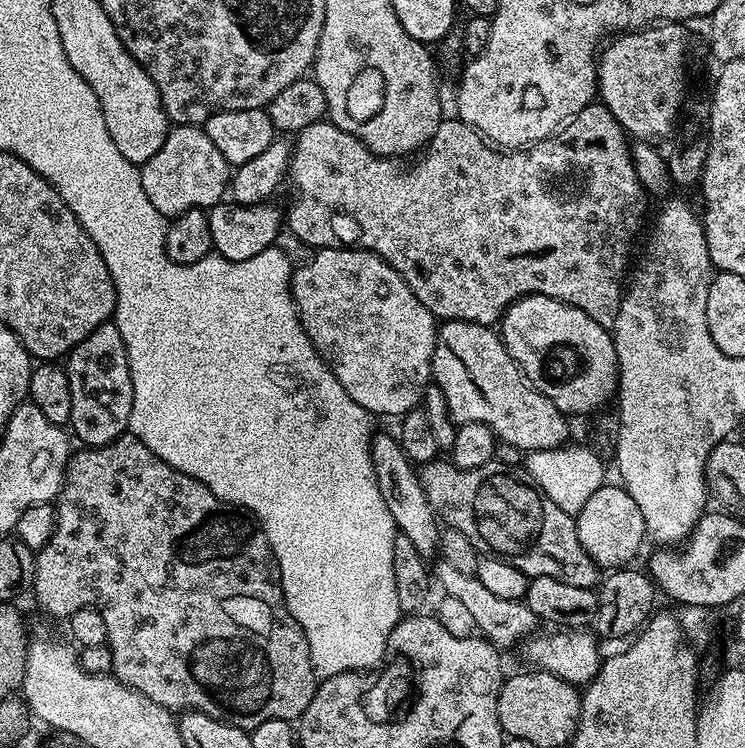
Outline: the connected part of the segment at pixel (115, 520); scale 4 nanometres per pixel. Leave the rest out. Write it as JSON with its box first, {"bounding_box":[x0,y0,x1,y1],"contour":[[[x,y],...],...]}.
{"bounding_box":[32,434,318,730],"contour":[[[125,434],[101,448],[84,446],[79,450],[81,452],[71,453],[68,468],[64,472],[64,487],[54,501],[54,534],[44,549],[36,553],[32,592],[40,603],[41,610],[52,616],[67,618],[74,614],[74,610],[98,609],[102,618],[106,618],[108,627],[106,647],[112,651],[111,675],[126,686],[138,690],[138,694],[146,694],[146,698],[150,698],[150,702],[158,702],[158,706],[169,710],[180,708],[179,710],[201,712],[245,730],[257,728],[262,722],[271,720],[299,721],[306,706],[310,706],[310,698],[314,698],[318,677],[312,669],[306,634],[284,601],[280,571],[272,547],[264,529],[256,523],[255,516],[235,504],[225,504],[193,476],[182,474],[174,466],[162,462],[162,458],[150,451],[137,436]]]}

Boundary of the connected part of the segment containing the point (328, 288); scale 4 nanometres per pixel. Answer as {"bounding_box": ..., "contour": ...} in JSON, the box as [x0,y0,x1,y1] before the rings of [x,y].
{"bounding_box":[292,246,437,418],"contour":[[[347,246],[321,248],[313,251],[311,255],[312,257],[301,268],[299,265],[292,273],[292,301],[296,304],[296,313],[300,315],[300,324],[306,330],[310,342],[320,351],[320,357],[328,363],[328,369],[332,371],[334,378],[338,378],[338,382],[342,382],[346,394],[350,394],[350,398],[354,398],[354,402],[358,402],[358,406],[362,406],[376,418],[380,418],[380,416],[393,416],[393,418],[405,416],[423,401],[424,391],[428,389],[432,380],[432,355],[436,345],[437,317],[433,316],[430,310],[426,310],[426,306],[422,306],[422,302],[418,302],[418,298],[414,298],[407,282],[381,256],[376,256],[362,248],[349,248]]]}

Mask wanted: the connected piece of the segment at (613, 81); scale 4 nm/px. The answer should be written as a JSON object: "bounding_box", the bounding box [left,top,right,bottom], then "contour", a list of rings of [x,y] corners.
{"bounding_box":[596,22,688,142],"contour":[[[657,22],[635,32],[621,32],[611,37],[611,39],[603,45],[602,51],[599,53],[598,63],[596,65],[596,87],[598,89],[599,103],[605,104],[610,112],[616,116],[616,119],[620,121],[620,125],[624,127],[625,133],[637,141],[649,142],[648,140],[664,140],[671,134],[672,127],[674,127],[674,132],[678,121],[681,119],[682,109],[686,104],[686,101],[684,102],[684,87],[688,84],[688,68],[684,65],[688,60],[688,32],[684,28],[687,27],[680,22]]]}

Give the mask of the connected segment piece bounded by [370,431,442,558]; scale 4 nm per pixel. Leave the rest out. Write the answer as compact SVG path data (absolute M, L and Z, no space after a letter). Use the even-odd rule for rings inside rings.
M377 431L373 435L370 458L374 462L374 478L378 478L378 490L382 490L386 510L390 510L398 531L414 542L418 554L425 558L435 557L440 546L442 524L426 498L426 490L422 490L417 465L402 450L399 439L388 432Z

